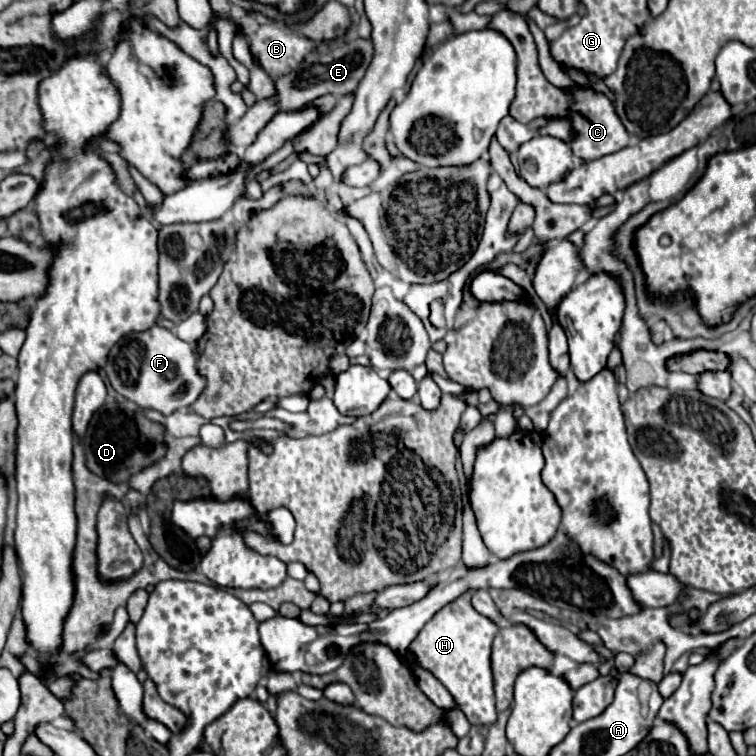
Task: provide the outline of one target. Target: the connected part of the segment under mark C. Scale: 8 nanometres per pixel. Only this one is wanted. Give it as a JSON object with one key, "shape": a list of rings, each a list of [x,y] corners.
{"shape":[[[508,9],[494,13],[492,29],[504,33],[508,37],[508,41],[514,45],[516,55],[518,55],[518,83],[516,83],[516,99],[510,105],[510,115],[520,121],[520,123],[528,123],[534,121],[538,117],[548,117],[548,119],[570,119],[572,129],[574,129],[574,137],[570,141],[570,149],[576,157],[584,159],[584,161],[594,161],[600,159],[604,155],[616,153],[620,149],[624,149],[630,143],[630,135],[626,133],[624,125],[620,123],[618,115],[614,113],[614,107],[610,103],[610,99],[594,89],[584,89],[580,85],[572,85],[568,89],[560,89],[556,85],[552,85],[544,73],[542,67],[538,63],[538,49],[534,43],[534,37],[528,29],[528,23],[524,17],[520,17],[520,13],[512,13]]]}

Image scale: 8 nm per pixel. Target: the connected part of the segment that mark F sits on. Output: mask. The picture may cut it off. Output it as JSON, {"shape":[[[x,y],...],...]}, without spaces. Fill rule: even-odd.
{"shape":[[[152,327],[142,333],[130,333],[110,351],[106,375],[112,387],[142,409],[158,409],[164,415],[186,409],[204,389],[204,379],[196,369],[198,351],[194,345],[178,339],[164,327]]]}

